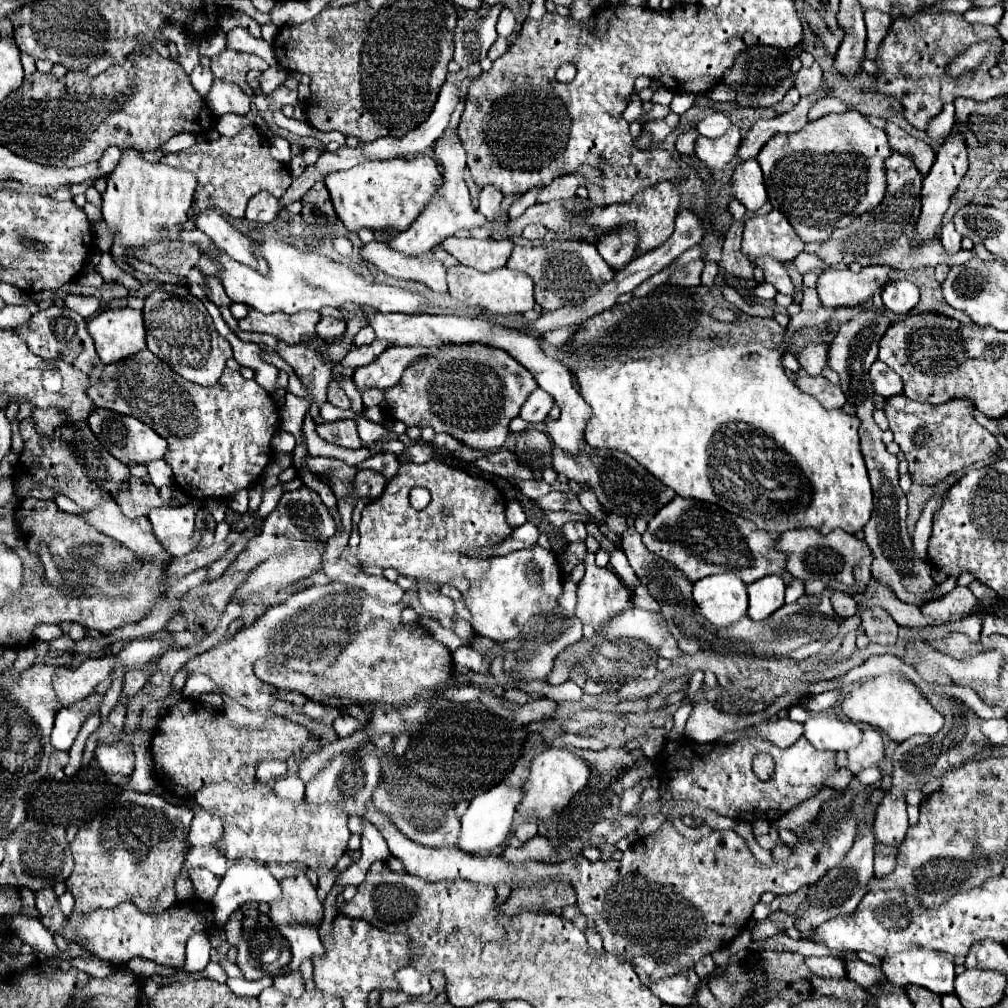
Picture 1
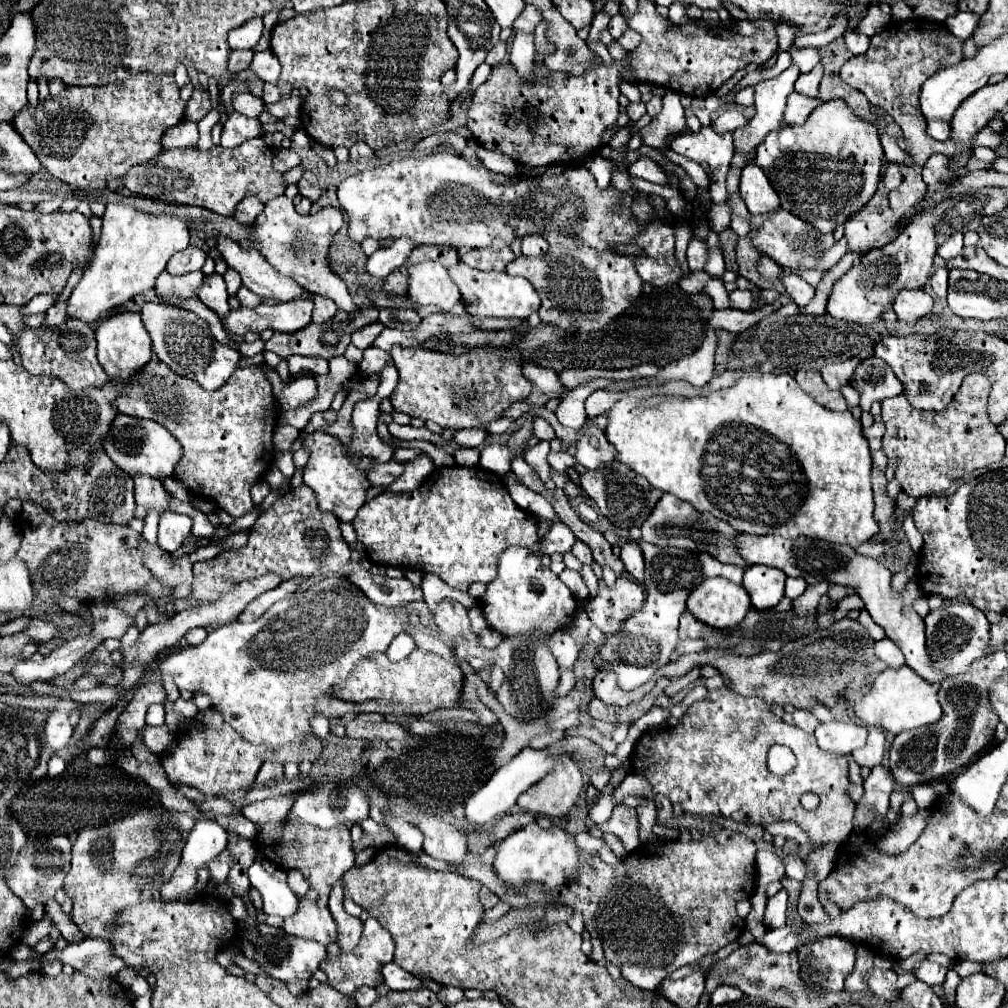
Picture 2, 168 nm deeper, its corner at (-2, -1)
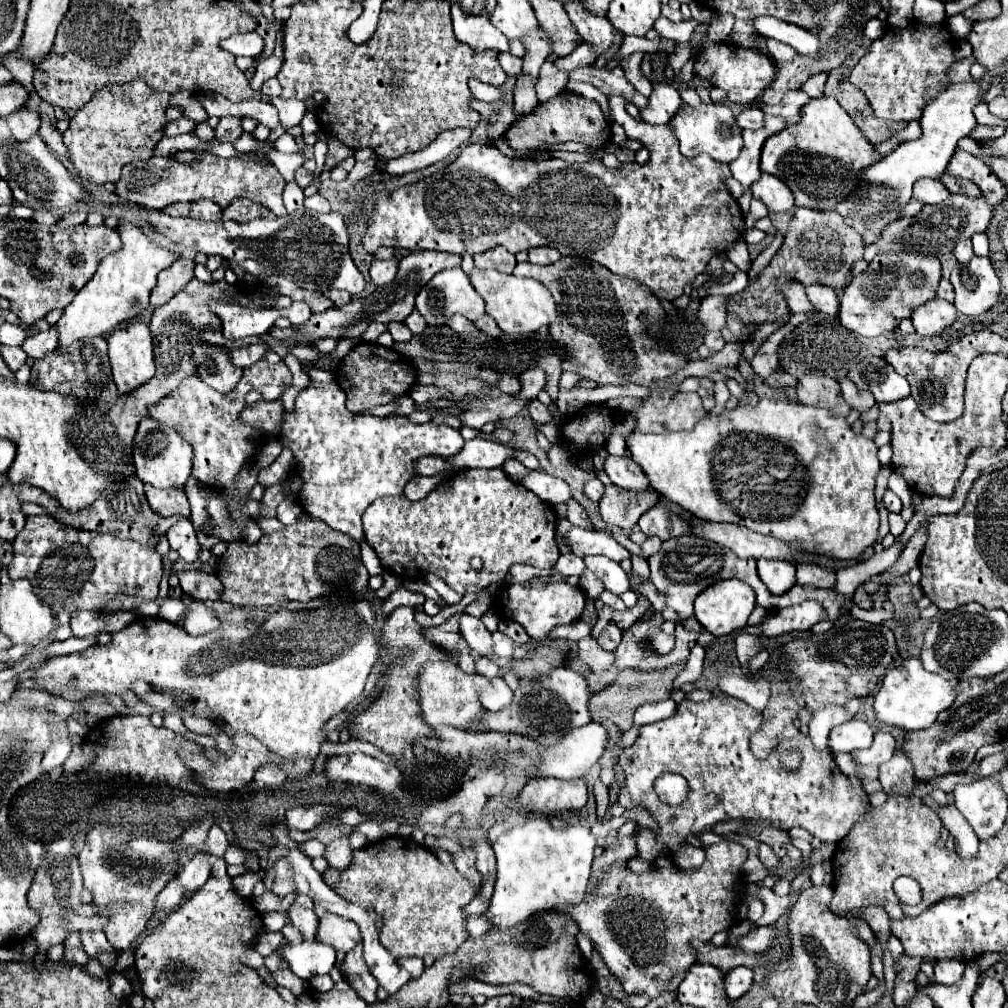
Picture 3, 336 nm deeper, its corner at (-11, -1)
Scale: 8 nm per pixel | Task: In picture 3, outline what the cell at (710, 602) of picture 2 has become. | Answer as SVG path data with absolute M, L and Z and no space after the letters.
M726 579L704 589L694 601L694 617L714 637L744 629L756 607L754 591L740 579Z

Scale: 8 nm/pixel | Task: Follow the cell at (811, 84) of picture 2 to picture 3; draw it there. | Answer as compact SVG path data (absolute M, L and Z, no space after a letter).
M826 73L814 75L812 79L808 79L808 81L802 85L802 89L804 89L810 97L820 97L822 91L824 91L824 83L826 83L826 79L828 79Z

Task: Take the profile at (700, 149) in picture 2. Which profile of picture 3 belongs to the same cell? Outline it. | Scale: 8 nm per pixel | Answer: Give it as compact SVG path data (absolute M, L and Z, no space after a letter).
M702 103L700 107L682 105L676 115L668 123L674 135L680 141L680 153L684 157L696 157L700 153L708 153L712 159L720 163L730 163L740 155L742 149L742 129L736 125L736 117L730 107L722 103Z

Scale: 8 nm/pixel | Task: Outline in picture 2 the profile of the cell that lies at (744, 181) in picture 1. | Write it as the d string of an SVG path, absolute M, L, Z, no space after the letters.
M749 163L743 169L739 193L751 215L773 213L779 209L779 197L777 197L775 189L771 187L771 183L765 177L765 173L761 171L761 167L757 167L755 163Z

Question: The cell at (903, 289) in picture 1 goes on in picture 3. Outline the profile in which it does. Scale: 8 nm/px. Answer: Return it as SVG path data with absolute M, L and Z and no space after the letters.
M934 299L912 313L912 323L918 335L936 337L944 329L948 329L956 321L956 317L958 317L958 311L952 303L944 299Z

